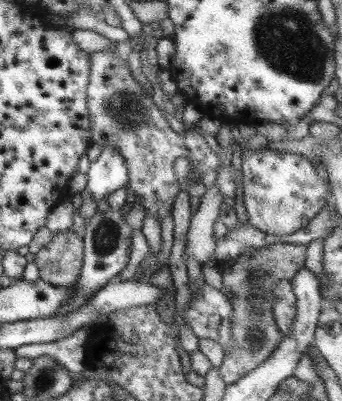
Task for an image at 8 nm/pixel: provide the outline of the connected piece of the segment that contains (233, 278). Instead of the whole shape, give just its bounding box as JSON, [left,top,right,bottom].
[217,243,306,384]

